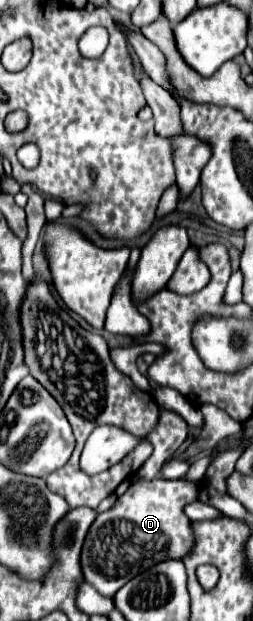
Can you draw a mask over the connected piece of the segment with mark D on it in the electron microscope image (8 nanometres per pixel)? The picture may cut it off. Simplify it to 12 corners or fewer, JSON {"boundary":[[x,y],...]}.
{"boundary":[[136,479],[92,523],[84,579],[112,597],[188,557],[200,481]]}

